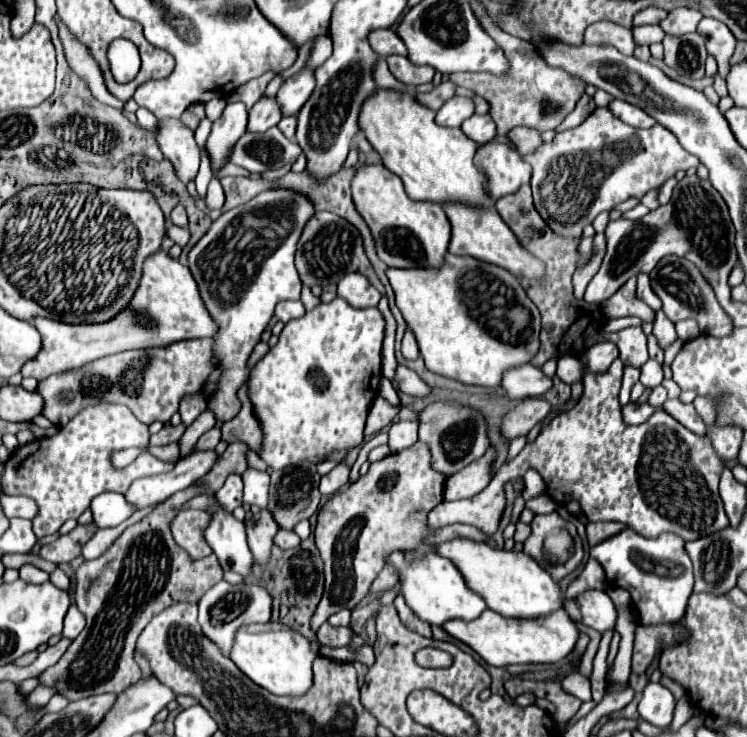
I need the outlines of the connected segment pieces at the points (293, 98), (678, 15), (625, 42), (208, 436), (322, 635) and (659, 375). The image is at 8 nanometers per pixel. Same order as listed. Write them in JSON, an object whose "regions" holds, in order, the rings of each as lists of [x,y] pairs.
{"regions":[[[[303,69],[297,75],[289,77],[277,91],[277,101],[281,103],[283,115],[297,115],[301,105],[309,99],[313,85],[313,71],[309,69]]],[[[677,7],[671,9],[665,21],[661,21],[661,27],[669,35],[685,35],[689,31],[697,29],[697,23],[701,21],[701,11],[699,9],[689,9],[689,7]]],[[[597,21],[585,29],[585,43],[607,43],[617,47],[621,53],[633,53],[633,33],[623,25],[611,21]]],[[[215,425],[213,429],[209,429],[207,433],[203,433],[203,435],[199,437],[195,451],[199,451],[199,449],[213,449],[219,441],[221,441],[221,427]]],[[[329,623],[321,625],[321,629],[317,631],[317,637],[321,641],[321,645],[331,645],[331,647],[341,647],[347,645],[353,637],[353,629],[351,627],[333,627]]],[[[647,359],[647,363],[641,367],[641,383],[649,389],[661,385],[663,381],[663,365],[655,359]]]]}

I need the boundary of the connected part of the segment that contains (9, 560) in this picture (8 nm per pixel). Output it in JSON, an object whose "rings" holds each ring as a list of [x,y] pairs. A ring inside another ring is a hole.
{"rings":[[[6,554],[1,557],[1,561],[3,561],[5,567],[13,567],[13,569],[19,569],[19,567],[25,565],[25,563],[33,563],[35,567],[39,567],[39,569],[43,569],[43,571],[47,571],[47,573],[51,573],[51,571],[57,569],[55,563],[43,561],[38,554]]]}

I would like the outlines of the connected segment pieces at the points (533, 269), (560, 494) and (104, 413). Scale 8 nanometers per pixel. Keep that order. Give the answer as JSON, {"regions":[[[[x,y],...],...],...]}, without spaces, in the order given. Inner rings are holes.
{"regions":[[[[445,203],[443,205],[449,221],[451,221],[451,243],[449,243],[449,253],[453,255],[467,255],[477,261],[485,261],[497,267],[507,269],[519,279],[531,279],[531,281],[543,281],[545,277],[545,265],[537,261],[527,249],[521,247],[513,231],[503,223],[499,213],[491,209],[469,209],[461,203]]],[[[615,359],[605,373],[585,373],[583,377],[585,391],[579,403],[571,411],[555,417],[551,425],[547,425],[533,443],[527,443],[525,449],[513,461],[505,463],[497,471],[497,475],[481,493],[477,493],[471,499],[441,501],[427,517],[429,531],[437,531],[453,523],[467,523],[481,529],[485,535],[493,535],[505,509],[503,483],[521,479],[529,467],[537,469],[545,479],[545,483],[551,485],[547,487],[547,495],[553,501],[567,503],[569,499],[577,499],[589,521],[621,521],[645,537],[659,537],[661,533],[669,531],[679,535],[683,541],[693,541],[725,529],[729,521],[723,511],[723,503],[717,489],[723,465],[713,453],[709,437],[695,435],[693,431],[677,423],[671,415],[667,415],[663,409],[657,409],[649,421],[637,427],[625,425],[618,399],[623,367],[625,367],[623,361]]],[[[95,405],[95,407],[87,407],[81,413],[77,413],[69,425],[65,425],[55,437],[47,437],[47,439],[37,439],[29,445],[17,447],[17,451],[9,457],[9,461],[5,463],[5,473],[1,477],[1,485],[3,485],[3,493],[5,495],[27,495],[29,499],[33,499],[37,503],[37,515],[33,517],[33,531],[37,537],[45,537],[45,535],[53,535],[59,531],[59,527],[67,521],[67,519],[77,519],[91,503],[91,499],[99,493],[105,491],[115,491],[115,493],[125,493],[129,489],[129,485],[135,479],[141,477],[149,477],[149,475],[159,475],[159,473],[167,473],[173,469],[173,463],[165,463],[157,457],[153,457],[149,451],[149,431],[147,427],[137,421],[137,417],[133,417],[133,413],[125,407],[125,405]],[[127,447],[139,447],[141,455],[125,469],[115,469],[109,463],[109,455],[113,449],[127,449]]]]}

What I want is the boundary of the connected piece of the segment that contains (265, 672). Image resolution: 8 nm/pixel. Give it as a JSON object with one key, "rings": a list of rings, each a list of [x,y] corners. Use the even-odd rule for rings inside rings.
{"rings":[[[257,623],[245,625],[237,631],[235,645],[231,649],[233,663],[259,687],[273,695],[301,697],[313,687],[313,661],[317,659],[309,639],[293,631],[283,623]]]}

